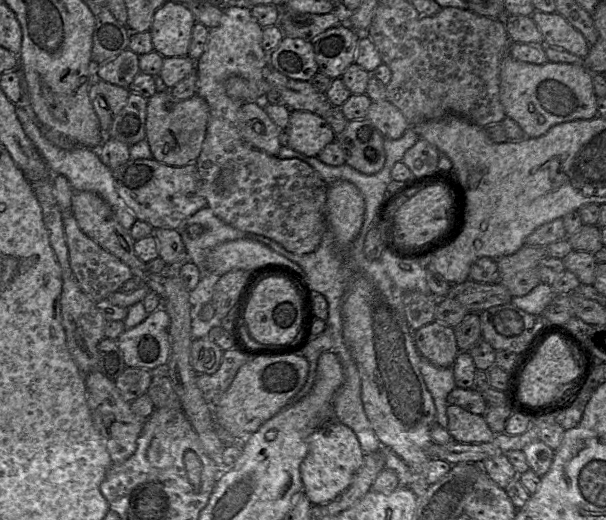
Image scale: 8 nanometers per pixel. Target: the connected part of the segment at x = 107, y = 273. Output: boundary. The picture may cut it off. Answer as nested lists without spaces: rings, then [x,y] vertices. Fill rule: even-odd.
[[[72,212],[64,214],[64,231],[70,267],[75,279],[82,291],[95,303],[105,300],[110,294],[119,291],[121,286],[129,279],[135,279],[125,263],[103,249],[80,229]]]

